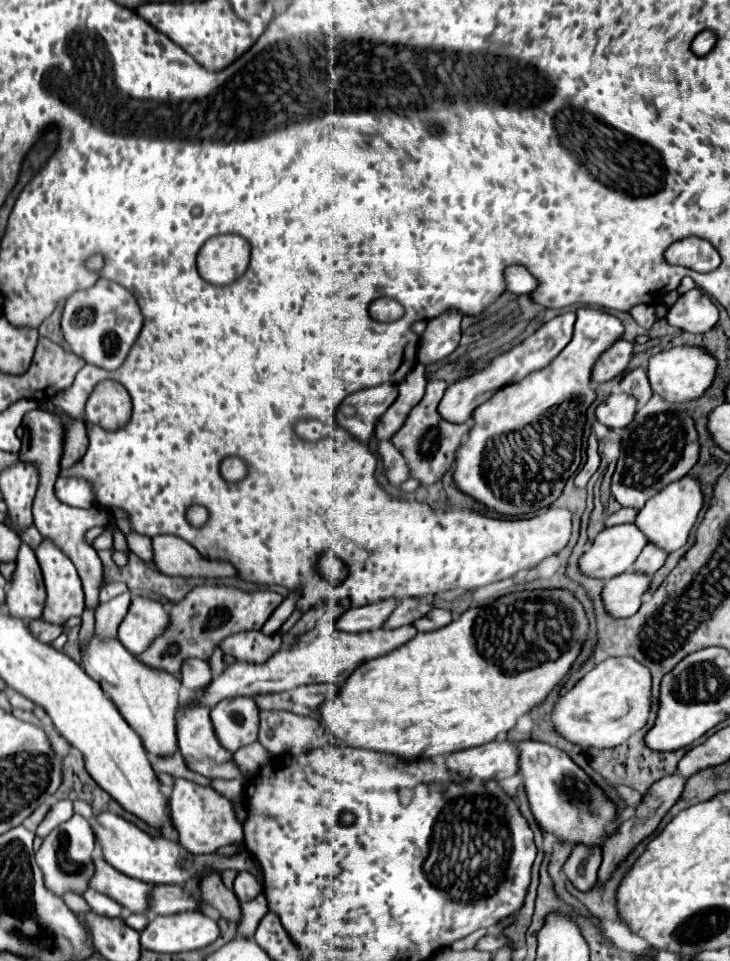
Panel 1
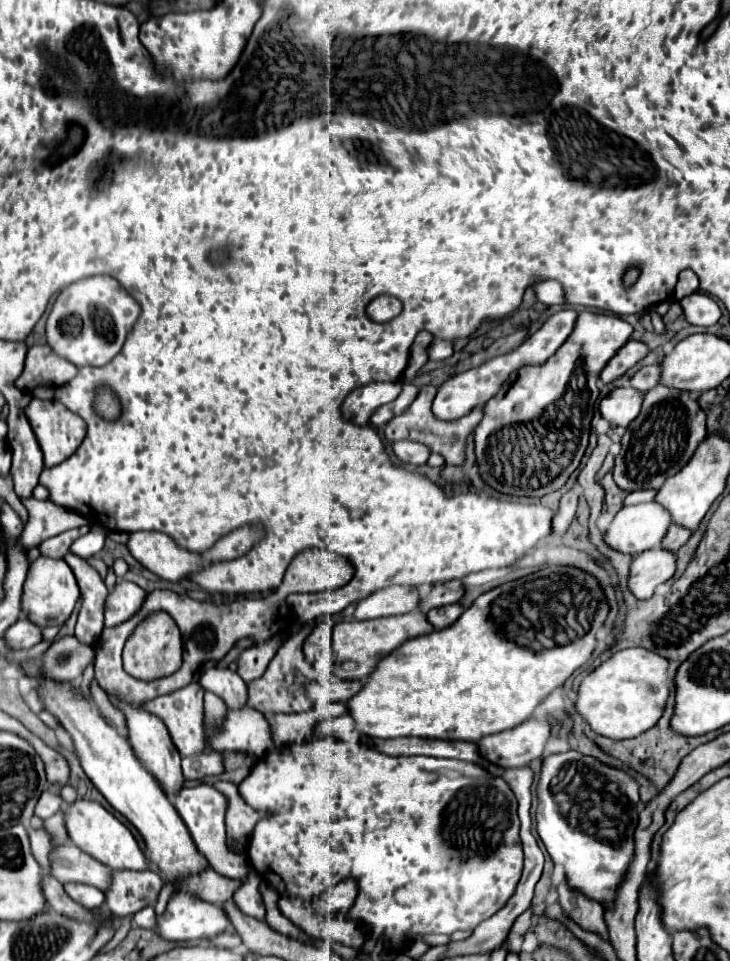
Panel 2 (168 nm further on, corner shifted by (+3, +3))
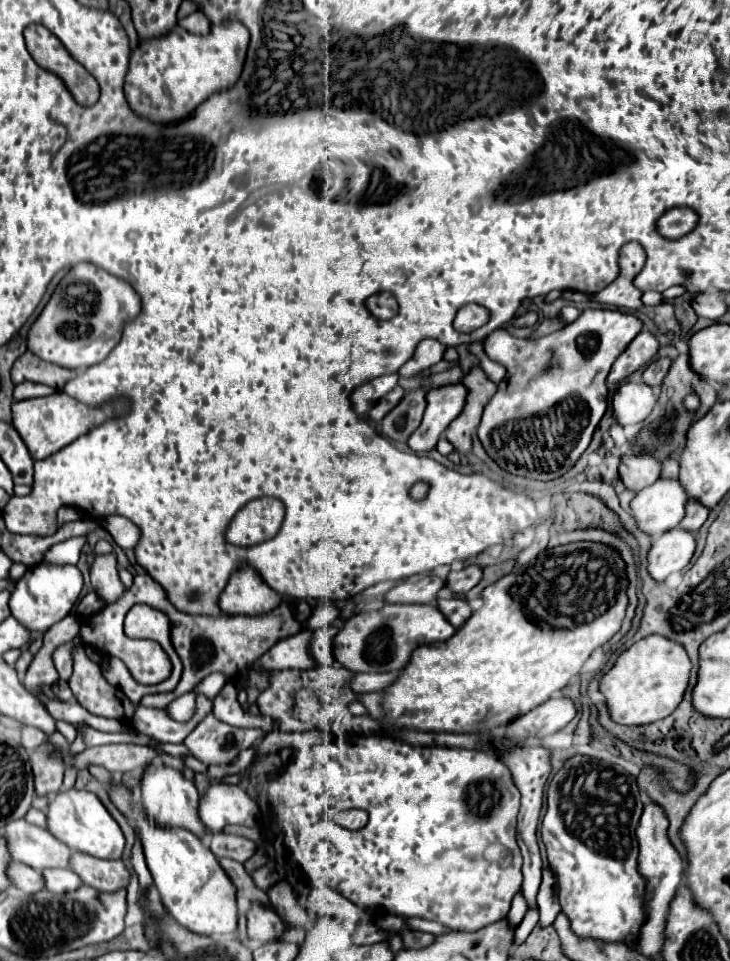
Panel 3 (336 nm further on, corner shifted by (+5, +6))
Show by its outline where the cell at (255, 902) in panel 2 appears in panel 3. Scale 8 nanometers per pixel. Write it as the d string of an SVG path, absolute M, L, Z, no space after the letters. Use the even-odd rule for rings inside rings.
M249 902L245 918L247 918L247 934L253 942L271 942L285 932L285 926L277 916L277 912L263 904Z

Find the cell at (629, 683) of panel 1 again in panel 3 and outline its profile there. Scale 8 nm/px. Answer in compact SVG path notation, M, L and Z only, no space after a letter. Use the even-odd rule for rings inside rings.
M651 634L619 654L613 668L601 676L599 692L605 696L605 706L607 706L607 712L613 722L623 724L623 726L643 726L643 724L651 724L651 722L657 722L657 720L669 716L679 706L683 692L687 688L687 682L689 682L689 670L691 670L691 662L689 662L683 646L679 646L677 642L671 642L663 636Z

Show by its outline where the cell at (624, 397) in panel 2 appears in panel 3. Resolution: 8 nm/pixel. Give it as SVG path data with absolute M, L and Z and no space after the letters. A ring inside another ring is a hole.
M623 382L611 398L613 414L621 426L643 422L655 408L655 402L657 396L653 388L643 382Z

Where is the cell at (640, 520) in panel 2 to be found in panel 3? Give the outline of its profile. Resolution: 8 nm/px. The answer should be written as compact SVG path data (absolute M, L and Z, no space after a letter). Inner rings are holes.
M657 480L635 494L629 514L637 520L637 528L651 538L677 528L685 516L687 496L679 480Z

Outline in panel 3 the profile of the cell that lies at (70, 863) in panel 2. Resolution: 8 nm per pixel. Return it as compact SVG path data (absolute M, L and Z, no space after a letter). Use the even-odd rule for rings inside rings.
M25 820L7 824L7 842L11 842L11 856L15 862L27 864L35 870L69 868L71 848L59 842L47 830Z

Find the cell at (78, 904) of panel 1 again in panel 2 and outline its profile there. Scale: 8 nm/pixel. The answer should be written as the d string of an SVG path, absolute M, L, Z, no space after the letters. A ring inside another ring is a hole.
M27 827L27 833L29 833L29 839L31 839L31 849L33 849L33 855L37 861L41 861L41 871L43 875L49 875L47 873L47 865L49 865L49 833L45 833L45 827L39 827L39 829L33 829L33 827Z

